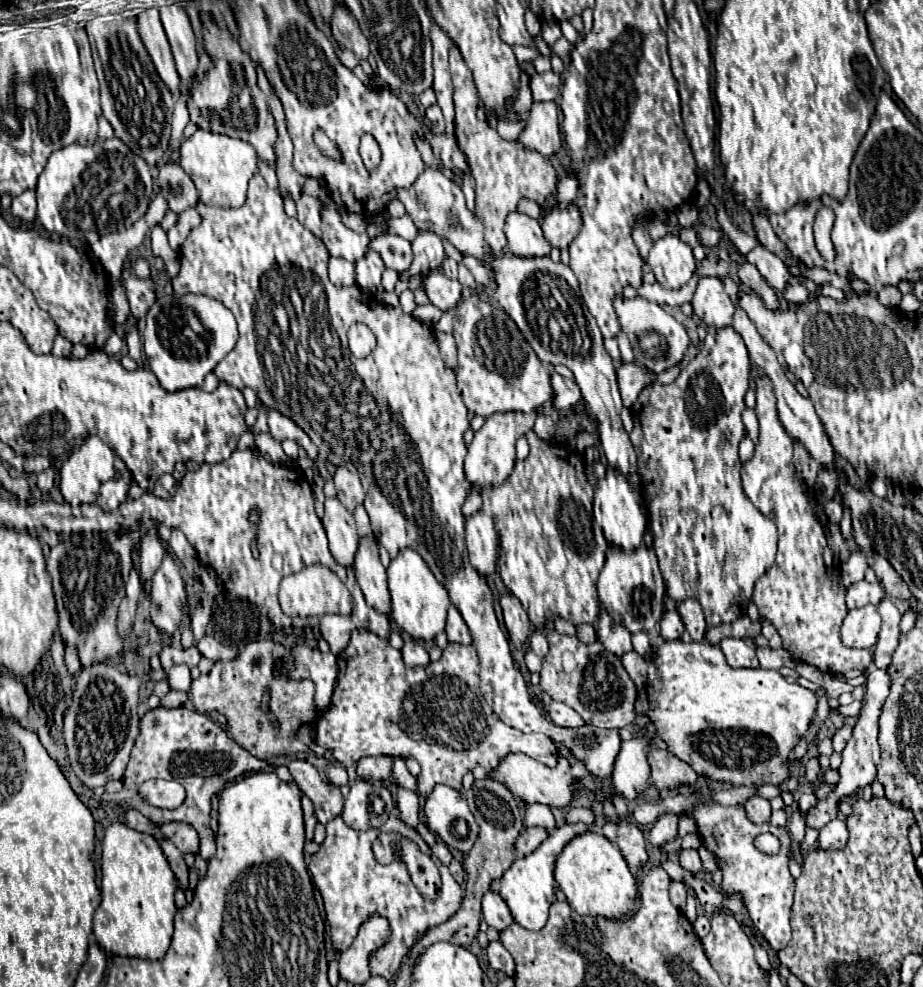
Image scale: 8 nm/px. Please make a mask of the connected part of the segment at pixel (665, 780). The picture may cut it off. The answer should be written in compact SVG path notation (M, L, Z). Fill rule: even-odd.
M654 748L648 754L648 762L652 768L652 784L658 790L672 790L678 786L694 786L698 774L692 770L690 764L676 758L668 750Z

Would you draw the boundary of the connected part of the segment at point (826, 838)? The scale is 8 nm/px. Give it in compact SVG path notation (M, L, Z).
M834 818L832 822L828 822L818 836L818 844L824 850L842 850L848 842L848 830L846 830L846 822L842 818Z

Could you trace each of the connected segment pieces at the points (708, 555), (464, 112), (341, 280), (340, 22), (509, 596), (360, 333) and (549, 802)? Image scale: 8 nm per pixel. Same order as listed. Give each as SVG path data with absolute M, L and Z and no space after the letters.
M730 326L728 328L722 328L722 330L710 330L706 334L706 338L704 338L702 350L680 372L680 376L672 384L660 384L660 382L656 382L652 386L646 386L642 390L642 394L638 396L638 404L632 406L634 430L630 434L630 440L632 440L634 450L638 454L638 470L642 474L644 494L648 498L648 510L650 510L650 520L652 520L654 550L656 550L656 556L660 560L660 568L662 568L662 576L666 580L668 596L672 600L676 600L676 602L680 602L684 598L696 598L702 604L704 618L706 618L706 624L708 626L716 626L716 624L724 624L724 622L734 622L738 616L746 614L746 606L752 600L754 582L768 570L768 566L772 566L774 556L776 556L778 534L776 534L774 522L770 518L764 518L752 506L752 502L748 502L748 498L744 498L744 490L740 486L740 466L742 466L742 462L738 458L738 444L746 436L746 428L744 428L744 422L742 422L742 412L746 410L744 396L748 392L748 378L750 378L750 360L748 360L748 350L746 350L744 340L740 338L740 334L736 334Z
M456 48L450 50L450 72L454 82L454 106L456 106L456 140L466 154L468 166L472 168L472 176L476 180L476 212L484 218L484 238L492 250L502 252L506 248L504 238L504 218L508 212L516 210L516 204L522 196L544 202L556 190L556 170L548 162L546 156L538 152L528 152L518 142L506 142L498 136L496 130L488 126L488 122L480 122L476 118L476 110L480 106L480 98L472 80L472 74L466 62L460 58Z
M330 258L328 264L330 280L334 286L352 286L354 284L354 264L344 258Z
M336 6L334 14L332 14L332 36L334 40L340 44L340 48L346 48L350 52L354 52L354 56L358 60L366 60L368 58L368 40L364 38L364 34L358 28L358 22L352 18L352 14L344 8L344 6Z
M504 592L500 594L500 610L502 610L502 620L510 636L510 642L516 648L526 648L528 636L532 634L532 630L530 630L528 614L522 608L520 600L512 592Z
M354 324L348 332L348 342L350 342L350 352L356 356L356 358L364 358L368 356L374 346L376 346L376 338L374 334L368 330L368 326L364 324Z
M562 746L559 751L563 751L558 764L554 768L548 768L540 762L536 762L534 758L526 756L526 754L508 754L508 758L504 758L504 762L500 762L498 768L492 770L492 774L496 774L494 780L498 780L500 784L504 784L516 798L528 802L528 804L546 804L546 806L568 806L574 800L574 784L576 780L570 776L570 751L566 746Z

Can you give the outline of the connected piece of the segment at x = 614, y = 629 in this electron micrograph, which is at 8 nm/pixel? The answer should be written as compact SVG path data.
M600 610L596 634L598 634L598 642L608 652L616 654L618 658L624 656L626 652L632 652L632 640L630 640L628 630L624 630L624 626L616 626L616 622L612 622L606 610Z

